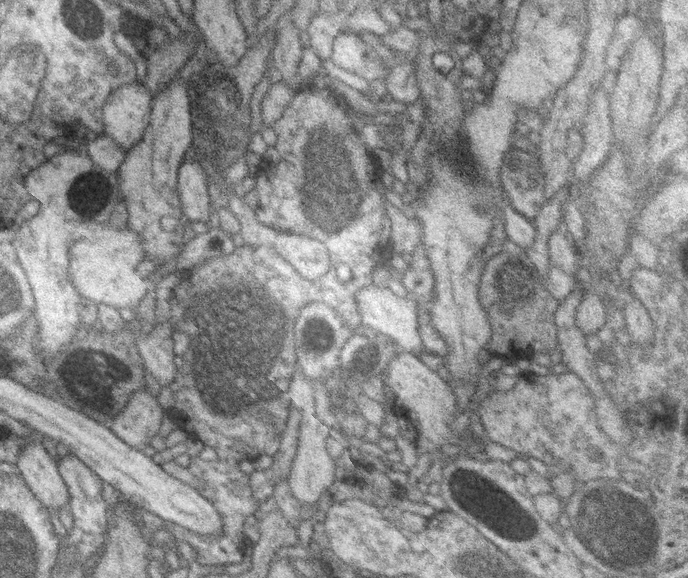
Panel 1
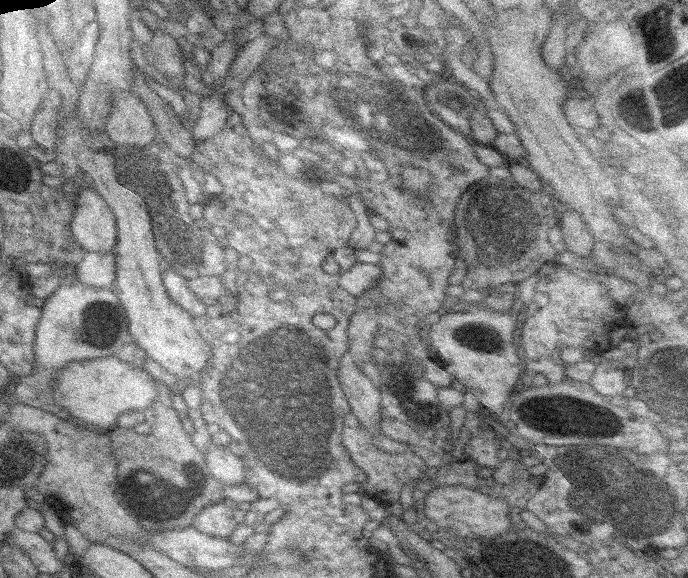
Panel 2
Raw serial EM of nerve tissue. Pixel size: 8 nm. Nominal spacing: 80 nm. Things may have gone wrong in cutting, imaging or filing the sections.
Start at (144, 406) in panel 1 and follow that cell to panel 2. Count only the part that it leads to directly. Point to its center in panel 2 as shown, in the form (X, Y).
(216, 520)

